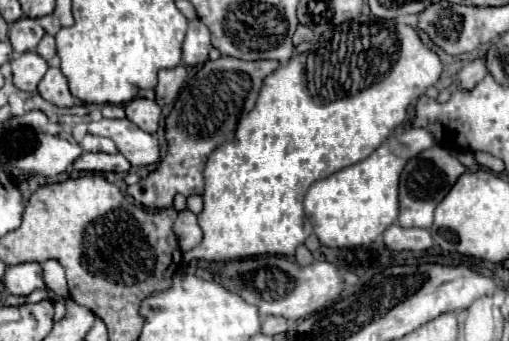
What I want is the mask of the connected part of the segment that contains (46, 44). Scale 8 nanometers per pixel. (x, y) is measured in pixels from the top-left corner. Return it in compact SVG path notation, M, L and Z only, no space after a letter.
M45 35L45 37L41 39L39 47L37 47L37 53L49 61L49 59L55 55L55 37L53 37L53 35Z

